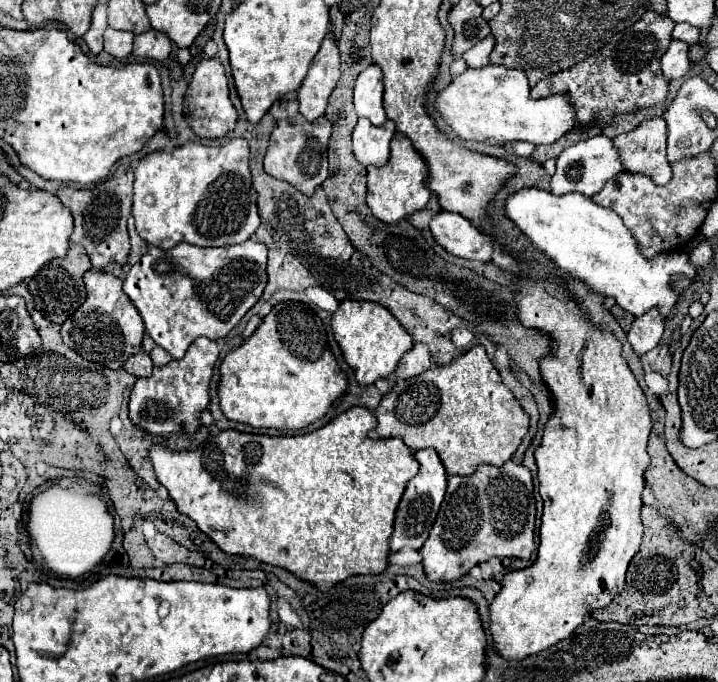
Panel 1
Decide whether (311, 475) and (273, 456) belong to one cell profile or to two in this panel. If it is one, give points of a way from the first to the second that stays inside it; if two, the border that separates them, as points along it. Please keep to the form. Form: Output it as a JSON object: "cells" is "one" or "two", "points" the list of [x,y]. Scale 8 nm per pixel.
{"cells":"one","points":[[291,465]]}

